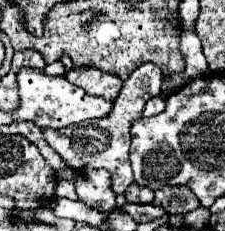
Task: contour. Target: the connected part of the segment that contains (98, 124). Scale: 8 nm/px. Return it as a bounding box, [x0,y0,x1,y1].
[44,62,162,190]

